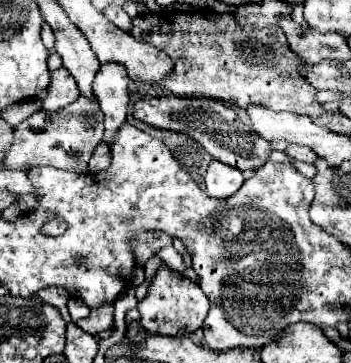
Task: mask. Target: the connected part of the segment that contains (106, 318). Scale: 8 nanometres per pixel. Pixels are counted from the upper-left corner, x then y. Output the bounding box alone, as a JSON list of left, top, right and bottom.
[75,306,113,335]

